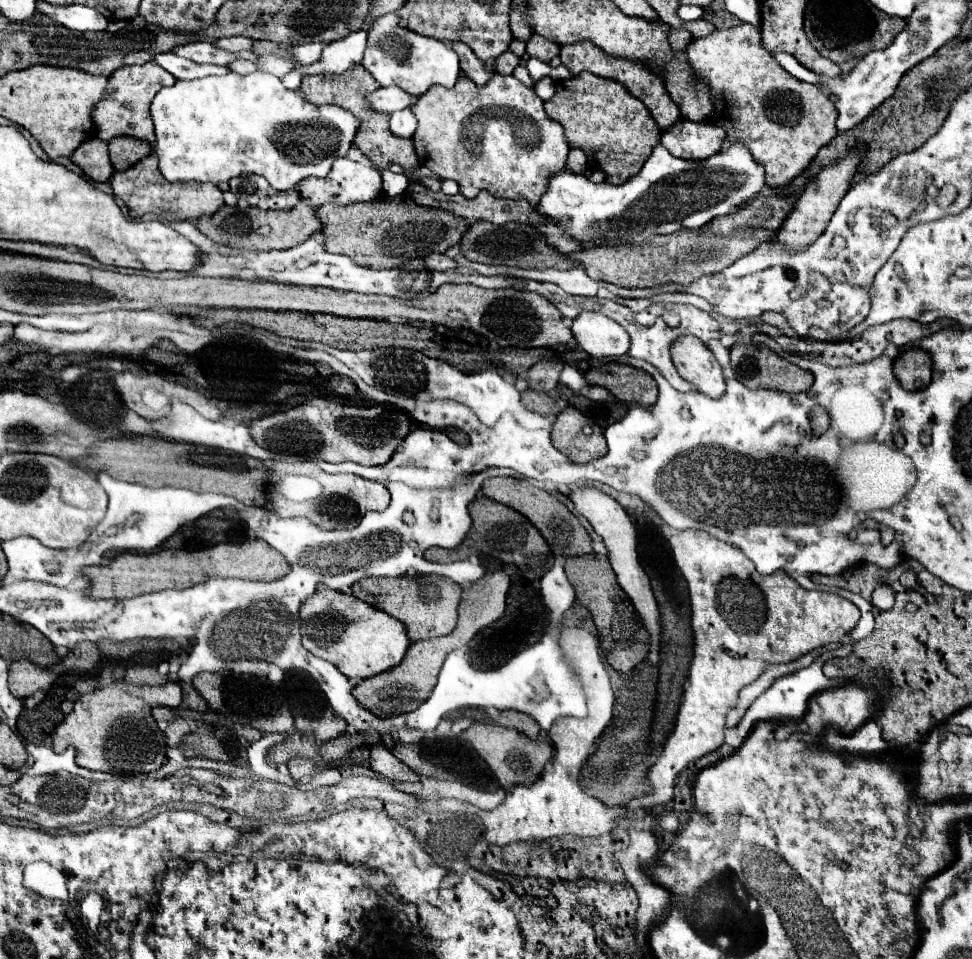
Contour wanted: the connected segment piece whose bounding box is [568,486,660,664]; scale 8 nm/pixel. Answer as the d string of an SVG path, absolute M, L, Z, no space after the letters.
M576 486L568 498L572 500L574 508L578 510L578 514L582 514L592 528L596 530L596 534L600 534L604 538L604 544L608 548L608 560L618 576L618 584L622 586L622 590L628 594L628 598L632 600L634 608L640 612L646 630L652 634L652 646L650 646L650 662L658 664L658 640L660 640L660 624L658 624L658 606L650 588L650 578L646 576L646 572L642 570L640 562L638 562L638 552L636 552L636 528L632 524L632 520L628 518L628 514L624 512L624 508L608 494L604 494L602 490L594 488L594 486Z

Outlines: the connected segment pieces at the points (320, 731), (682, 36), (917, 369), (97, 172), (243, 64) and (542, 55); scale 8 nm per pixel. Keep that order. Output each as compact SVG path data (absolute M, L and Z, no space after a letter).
M330 706L322 712L322 716L316 716L316 718L296 714L296 716L294 716L294 726L296 726L302 734L312 734L312 736L316 736L316 740L320 740L320 742L332 740L332 738L340 736L342 732L346 732L344 720L340 720L340 716L336 716L336 712L332 712Z
M670 26L670 32L668 32L668 42L672 46L672 50L684 50L690 42L692 42L692 34L686 30L686 28L672 28Z
M910 348L894 360L894 374L906 390L922 390L932 378L932 358L926 350Z
M100 138L82 142L74 150L72 162L78 164L94 182L108 182L110 176L114 174L112 162L108 160L108 144Z
M236 60L236 62L232 62L230 64L230 70L234 70L234 72L240 72L240 74L250 74L250 72L254 72L258 66L252 62L252 60Z
M532 34L532 38L526 42L526 52L528 56L534 56L542 62L550 62L552 58L556 58L560 54L560 46L544 36L538 36L538 34Z

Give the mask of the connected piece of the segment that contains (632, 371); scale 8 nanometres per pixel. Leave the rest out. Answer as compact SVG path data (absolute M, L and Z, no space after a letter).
M608 362L592 368L584 374L588 384L598 384L608 388L618 400L632 402L632 404L652 404L656 400L656 382L648 372L642 372L638 368L618 364L616 374L608 372Z

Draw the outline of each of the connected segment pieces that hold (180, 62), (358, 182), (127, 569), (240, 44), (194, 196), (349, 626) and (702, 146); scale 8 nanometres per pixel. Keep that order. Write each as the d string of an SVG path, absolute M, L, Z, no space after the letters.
M166 52L156 56L156 62L168 70L178 80L192 80L192 78L204 78L212 74L228 74L228 66L202 66L188 58L176 56L174 52Z
M338 158L332 164L332 170L330 170L330 174L326 178L302 180L298 184L298 190L300 190L300 196L304 200L308 200L308 204L314 206L314 208L318 208L322 204L328 204L328 202L336 202L336 204L370 202L370 200L374 200L382 192L382 176L380 176L380 172L376 168L362 166L362 164L352 162L348 158Z
M246 540L242 544L216 544L198 552L160 550L152 554L124 552L108 566L86 568L92 580L88 594L92 598L132 598L166 588L188 588L212 576L220 578L246 578L246 580L276 580L290 572L288 560L264 540Z
M234 36L234 38L220 38L214 42L220 48L226 48L230 52L242 52L242 50L252 50L254 48L254 40L248 40L244 36Z
M152 152L148 154L144 160L136 162L132 168L124 170L124 172L116 172L110 180L110 186L114 190L114 194L118 198L124 200L124 204L128 206L130 210L130 216L132 218L142 218L146 212L152 212L168 222L182 222L182 220L198 220L200 216L214 216L222 206L224 206L224 198L222 198L222 192L216 184L200 184L200 182L168 182L164 179L164 176L160 176L160 170L158 170L158 156Z
M318 584L316 594L302 604L300 632L304 648L314 656L332 662L352 680L364 680L398 666L410 646L406 628L400 620L356 596L332 590L326 584Z
M680 118L672 128L664 130L660 144L676 158L704 160L722 148L724 130L712 122L690 122Z

